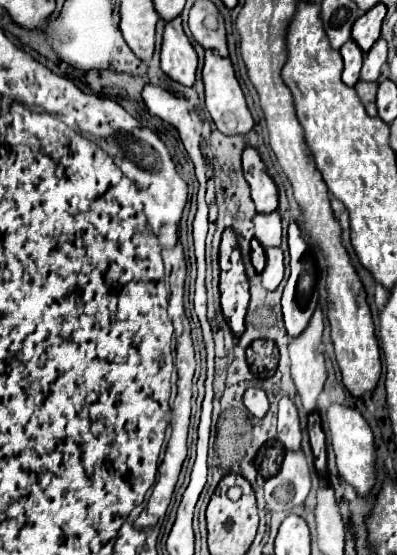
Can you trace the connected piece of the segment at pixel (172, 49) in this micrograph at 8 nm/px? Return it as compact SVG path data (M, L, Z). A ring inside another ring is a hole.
M181 18L165 24L163 46L161 46L161 70L183 86L195 84L197 52L181 28Z

